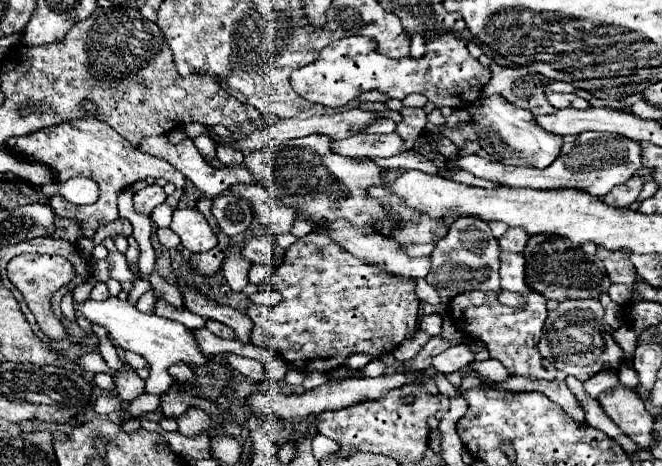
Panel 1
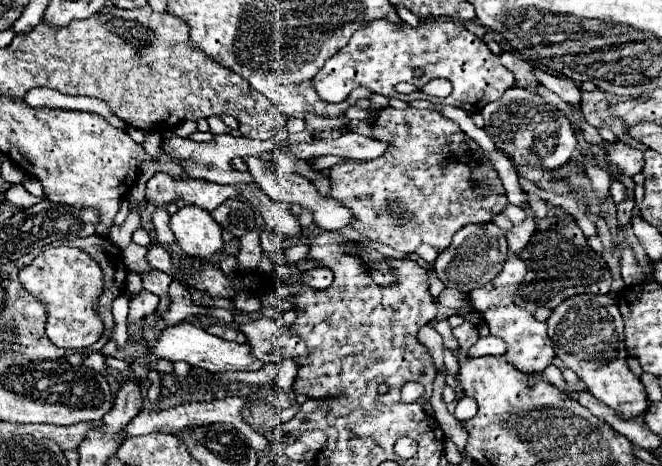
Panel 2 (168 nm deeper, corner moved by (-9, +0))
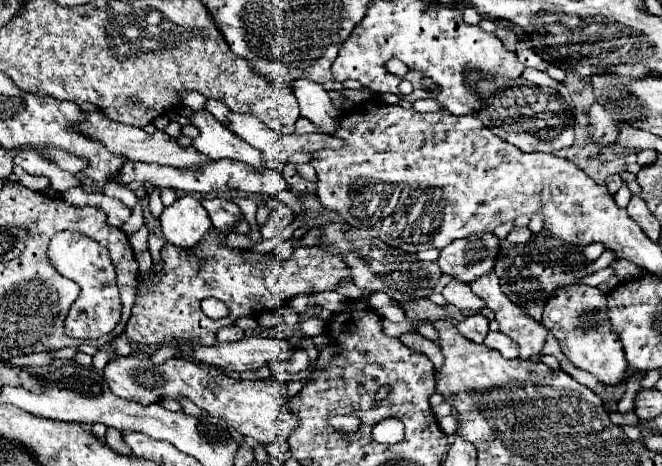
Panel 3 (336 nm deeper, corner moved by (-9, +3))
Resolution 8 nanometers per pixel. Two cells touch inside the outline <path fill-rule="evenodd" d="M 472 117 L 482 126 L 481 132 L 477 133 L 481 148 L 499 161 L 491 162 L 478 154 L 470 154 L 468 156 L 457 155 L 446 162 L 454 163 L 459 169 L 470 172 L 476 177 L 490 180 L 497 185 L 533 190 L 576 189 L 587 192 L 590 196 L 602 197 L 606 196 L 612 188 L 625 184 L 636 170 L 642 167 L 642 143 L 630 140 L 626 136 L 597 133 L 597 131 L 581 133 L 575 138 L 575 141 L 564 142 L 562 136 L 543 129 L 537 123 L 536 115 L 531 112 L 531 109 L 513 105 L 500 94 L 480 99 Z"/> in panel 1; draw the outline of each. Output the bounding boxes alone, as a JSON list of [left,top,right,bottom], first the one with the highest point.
[[472,94,564,168],[446,131,642,197]]

